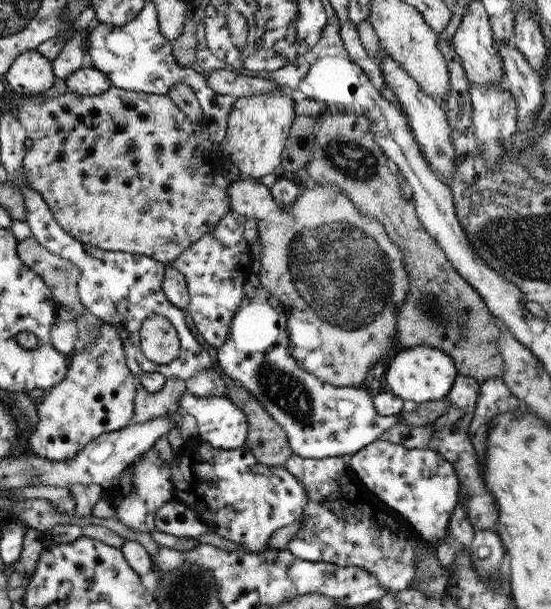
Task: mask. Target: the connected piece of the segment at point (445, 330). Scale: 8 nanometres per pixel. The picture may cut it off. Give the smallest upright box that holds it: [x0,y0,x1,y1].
[303,114,504,384]

